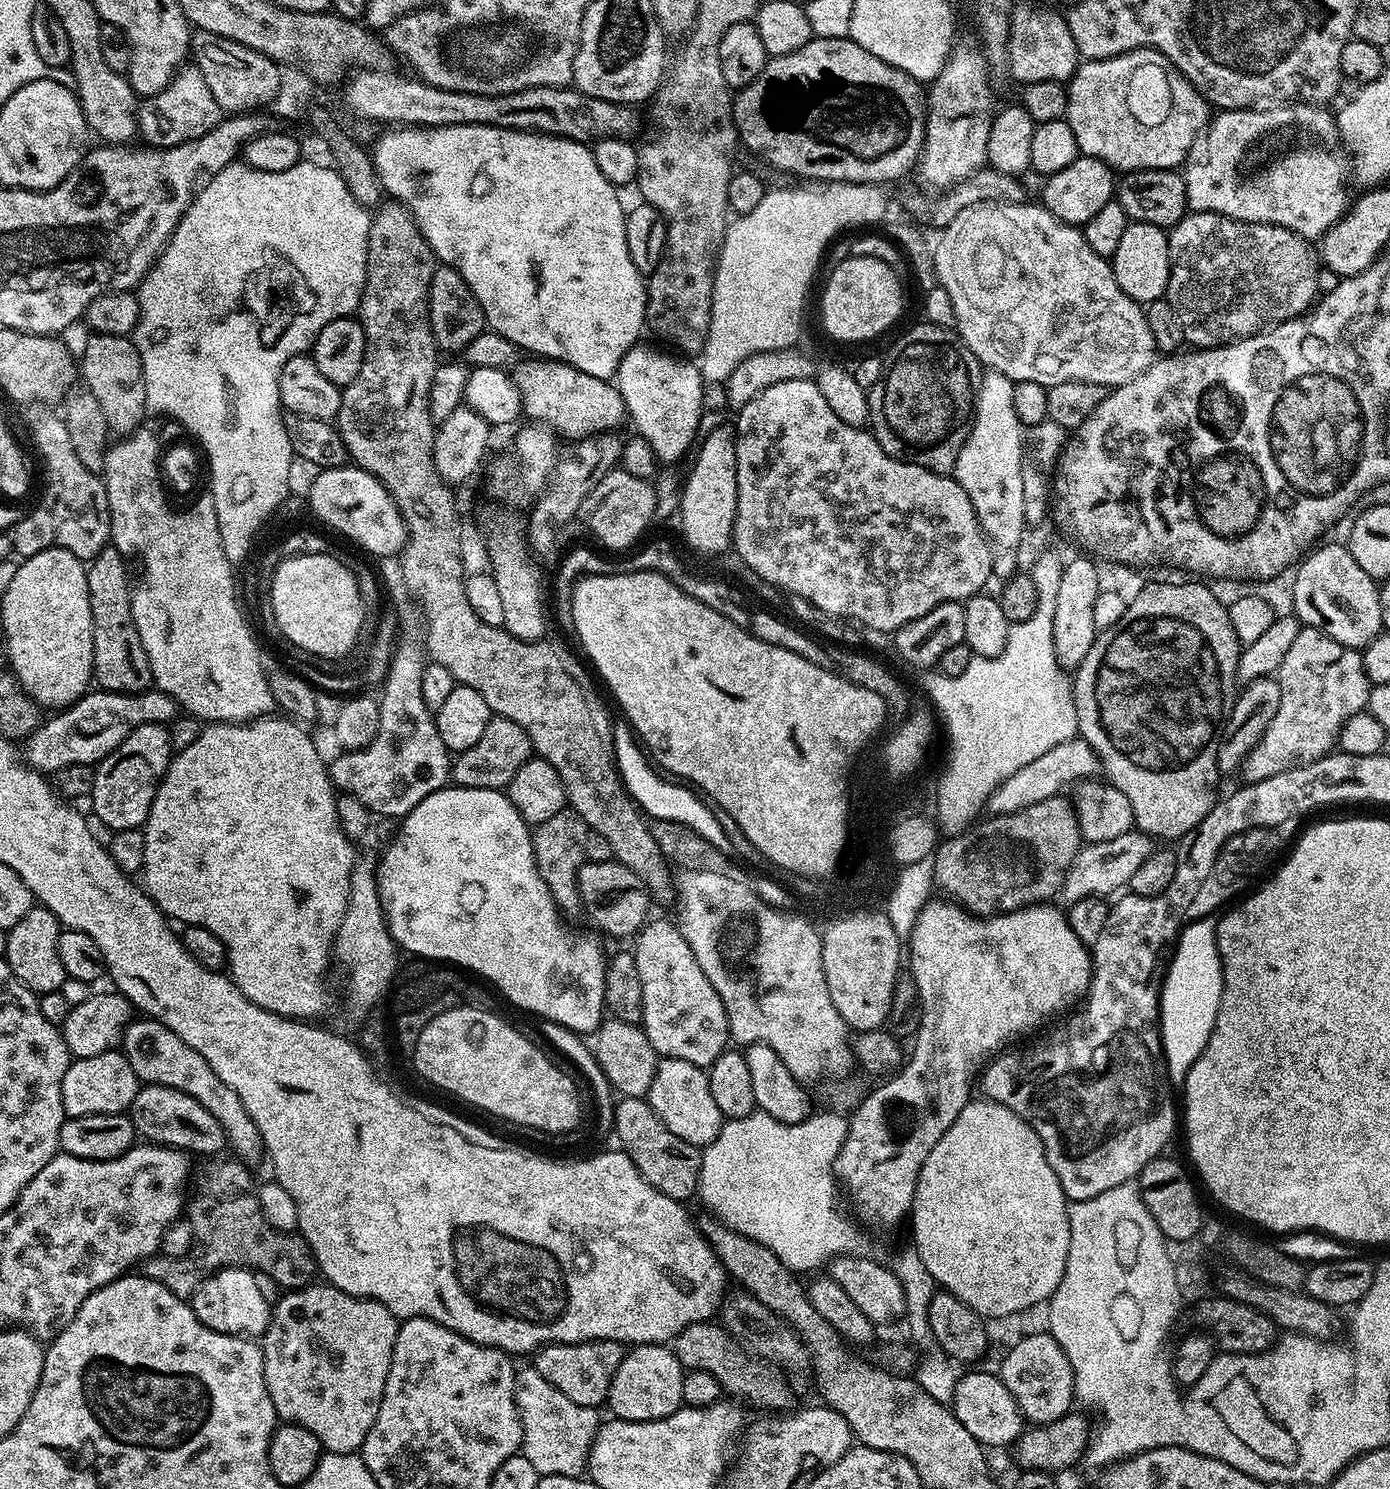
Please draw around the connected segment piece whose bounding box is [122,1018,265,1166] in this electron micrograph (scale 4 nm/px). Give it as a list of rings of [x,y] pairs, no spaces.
[[[151,1018],[133,1019],[124,1031],[122,1051],[134,1074],[144,1084],[165,1084],[198,1098],[198,1102],[202,1102],[202,1106],[206,1106],[206,1110],[218,1118],[227,1147],[236,1151],[233,1152],[235,1159],[252,1166],[259,1156],[265,1155],[258,1126],[254,1126],[254,1118],[246,1114],[242,1098],[238,1098],[238,1094],[234,1094],[234,1090],[230,1090],[230,1086],[226,1086],[218,1074],[214,1074],[210,1062],[206,1062],[198,1050],[186,1046],[186,1042],[182,1042],[182,1038],[178,1038],[178,1034],[174,1034],[166,1025]]]

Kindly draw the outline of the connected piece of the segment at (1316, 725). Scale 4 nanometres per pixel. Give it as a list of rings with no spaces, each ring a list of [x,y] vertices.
[[[1301,627],[1278,673],[1282,702],[1266,734],[1244,759],[1243,779],[1249,784],[1282,774],[1299,764],[1309,764],[1337,747],[1342,726],[1354,714],[1368,707],[1370,685],[1364,669],[1364,657],[1357,649],[1334,642],[1322,630]]]

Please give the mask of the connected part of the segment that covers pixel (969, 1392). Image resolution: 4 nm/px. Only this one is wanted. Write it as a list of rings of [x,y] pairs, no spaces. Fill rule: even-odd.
[[[968,1370],[960,1377],[957,1386],[954,1387],[954,1394],[950,1403],[953,1414],[958,1418],[958,1422],[962,1422],[962,1426],[966,1426],[966,1430],[970,1430],[970,1434],[974,1434],[974,1438],[978,1443],[984,1445],[985,1449],[1004,1448],[1015,1445],[1020,1435],[1026,1431],[1026,1421],[1024,1415],[1018,1410],[1018,1402],[1014,1402],[1014,1394],[1010,1394],[1010,1390],[1006,1390],[1006,1386],[1001,1382],[999,1375],[988,1372],[972,1372],[976,1370]]]

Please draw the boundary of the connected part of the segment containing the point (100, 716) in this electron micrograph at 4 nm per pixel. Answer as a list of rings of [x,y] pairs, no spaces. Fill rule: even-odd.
[[[89,690],[74,704],[57,711],[31,732],[22,744],[22,755],[37,772],[55,774],[66,766],[91,764],[107,758],[123,740],[143,724],[167,725],[176,719],[178,705],[165,692],[105,692]]]

